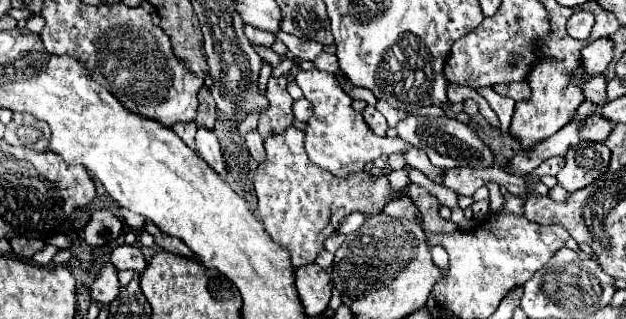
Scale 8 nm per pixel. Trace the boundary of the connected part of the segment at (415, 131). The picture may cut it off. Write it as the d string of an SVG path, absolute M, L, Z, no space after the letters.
M408 115L396 125L398 135L408 141L414 147L422 147L430 159L432 165L440 169L450 169L450 167L470 167L470 169L490 169L494 165L494 153L492 149L476 135L476 131L460 123L456 119L450 119L446 115L442 117L416 117Z

